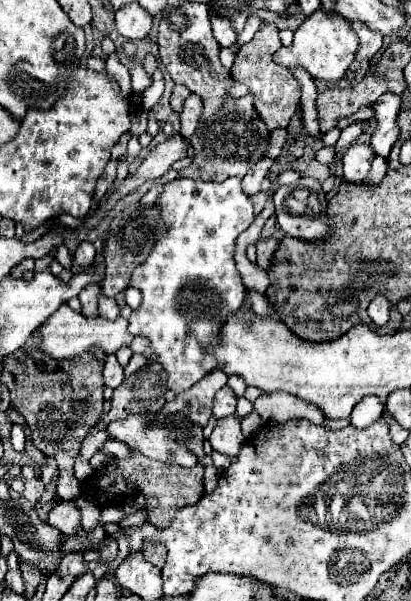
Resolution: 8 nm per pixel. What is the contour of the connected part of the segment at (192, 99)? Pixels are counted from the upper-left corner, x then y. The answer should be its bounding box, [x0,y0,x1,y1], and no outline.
[179,93,201,139]

